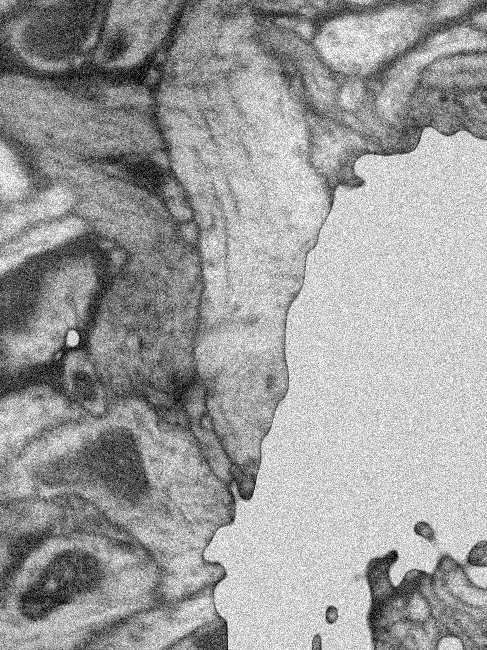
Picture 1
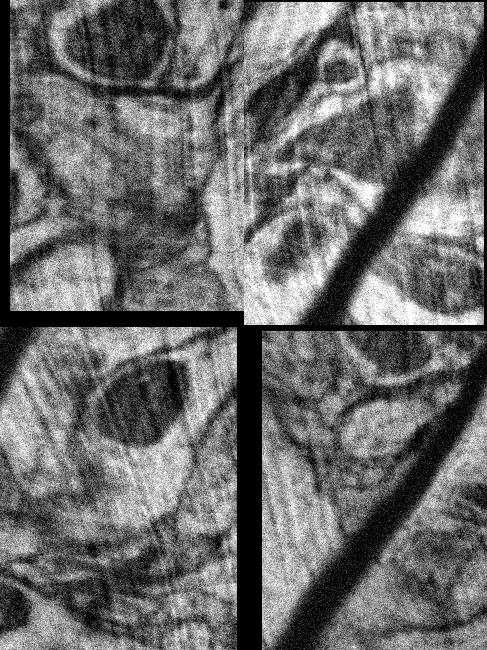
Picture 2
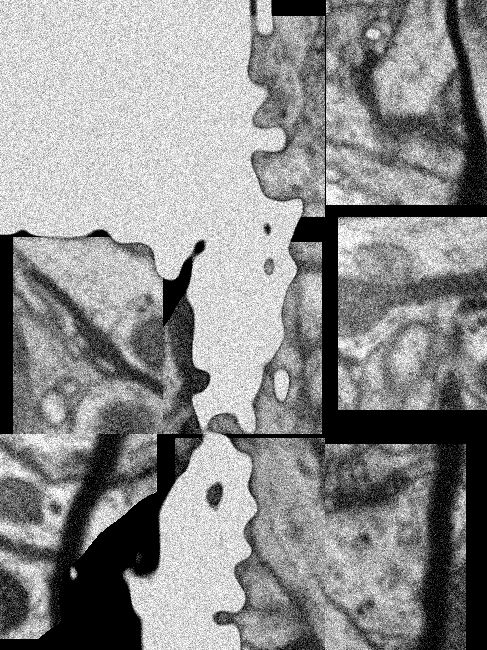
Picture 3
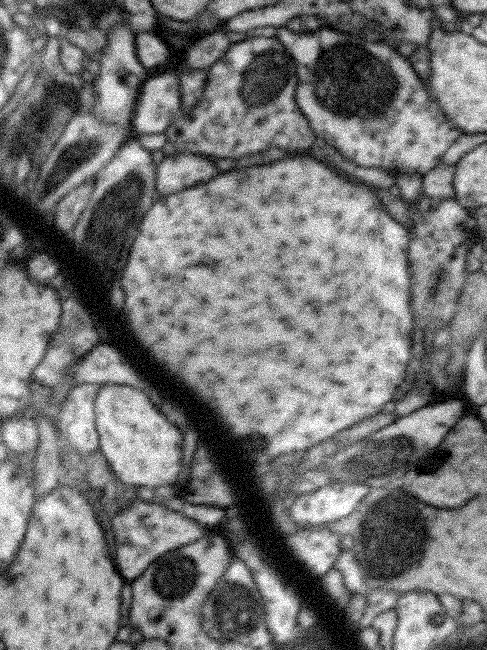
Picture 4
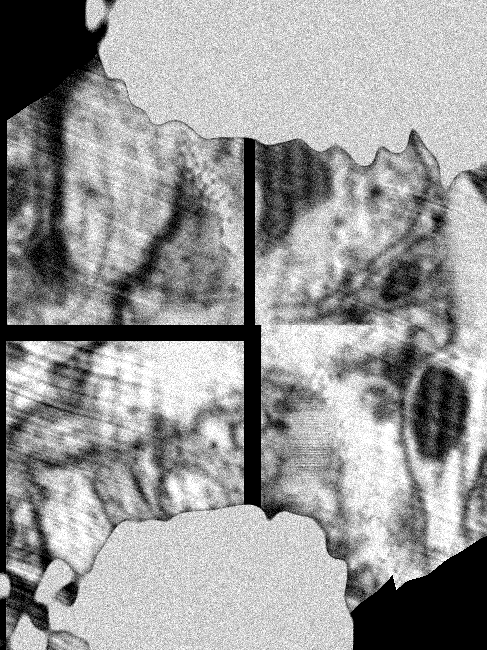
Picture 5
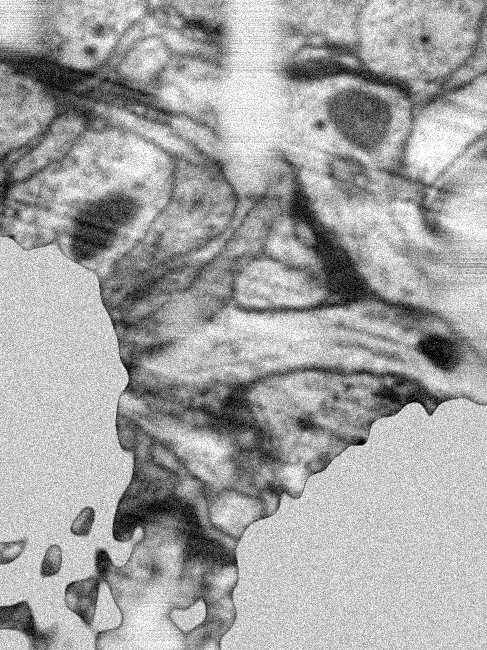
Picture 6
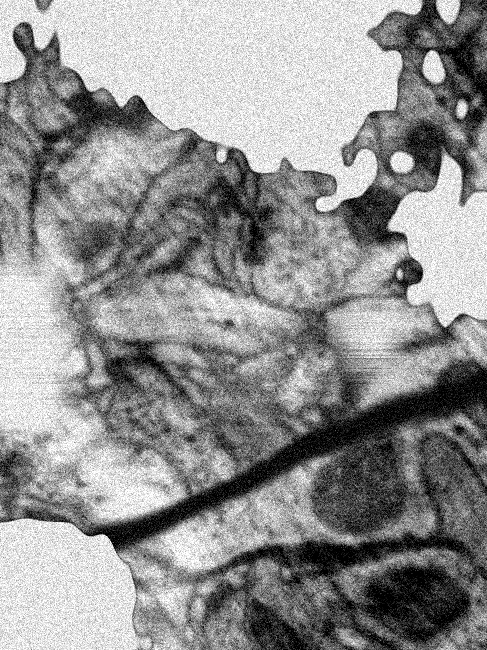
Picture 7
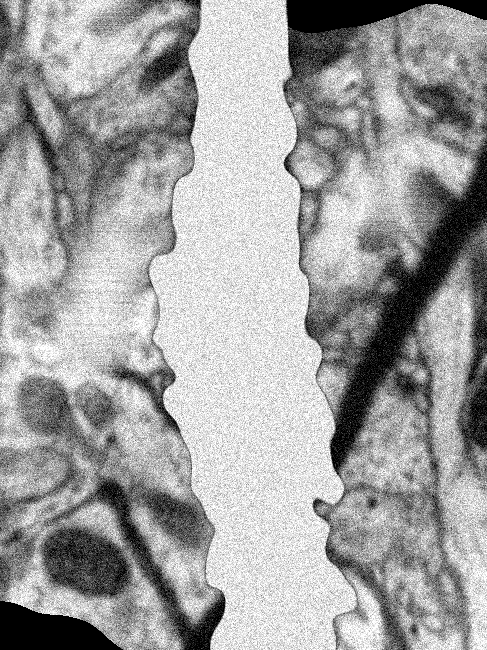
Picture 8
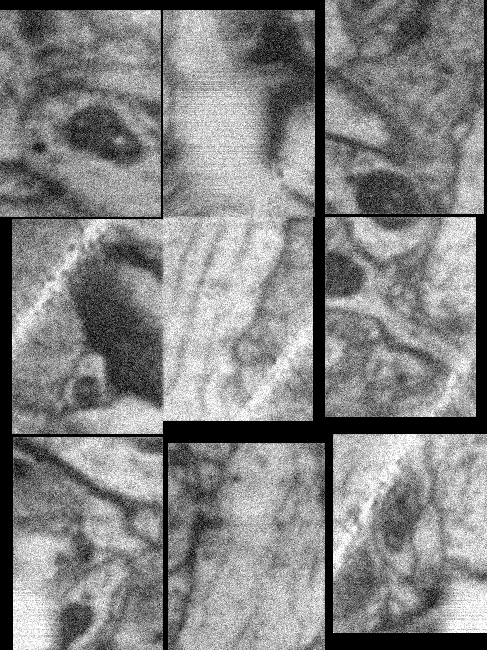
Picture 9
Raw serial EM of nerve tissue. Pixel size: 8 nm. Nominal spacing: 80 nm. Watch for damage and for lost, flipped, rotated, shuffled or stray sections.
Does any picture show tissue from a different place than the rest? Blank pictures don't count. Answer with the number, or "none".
4

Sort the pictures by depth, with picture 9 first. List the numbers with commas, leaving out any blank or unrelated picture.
9, 1, 2, 5, 8, 7, 3, 6

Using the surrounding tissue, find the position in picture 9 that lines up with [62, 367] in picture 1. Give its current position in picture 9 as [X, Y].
[110, 375]

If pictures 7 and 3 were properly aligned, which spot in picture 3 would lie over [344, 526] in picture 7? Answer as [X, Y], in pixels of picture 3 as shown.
[143, 357]

